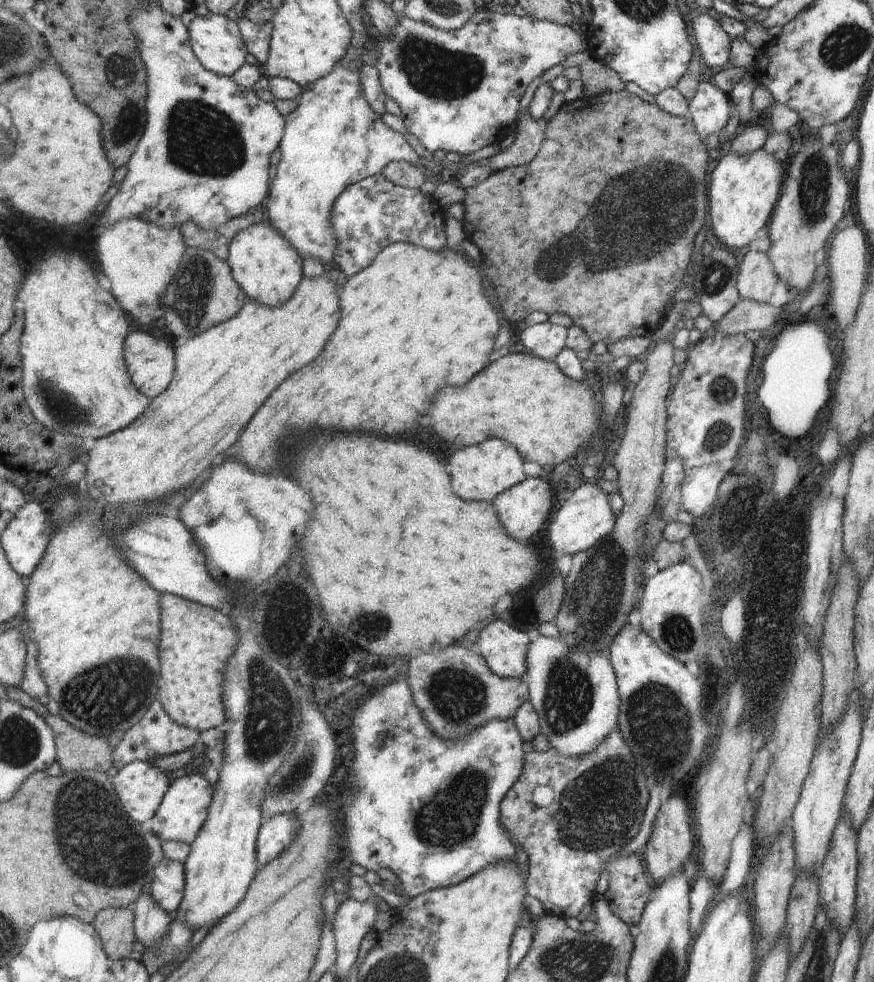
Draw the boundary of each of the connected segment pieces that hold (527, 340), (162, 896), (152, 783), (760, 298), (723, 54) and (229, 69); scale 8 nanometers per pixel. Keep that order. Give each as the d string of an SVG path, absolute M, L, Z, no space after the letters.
M550 322L536 324L535 326L521 325L520 342L524 348L530 350L532 355L548 362L554 362L556 356L565 348L567 329L552 325Z
M164 857L153 872L154 879L150 886L152 900L169 915L180 907L183 900L186 885L184 863Z
M141 761L122 766L111 782L122 809L140 825L156 815L170 787L163 771Z
M753 245L738 266L737 279L740 299L767 304L773 296L774 286L780 278L774 274L768 254L759 252Z
M701 11L692 22L701 59L712 68L724 68L730 60L731 39L712 12Z
M214 13L196 16L187 30L190 36L190 48L206 70L220 76L232 77L246 64L248 54L246 44L237 23L227 16Z

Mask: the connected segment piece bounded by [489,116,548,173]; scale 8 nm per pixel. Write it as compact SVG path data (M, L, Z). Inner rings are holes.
M530 116L520 118L517 122L516 140L509 148L491 158L489 165L491 172L525 166L532 162L542 147L547 128L548 121L544 118L540 120L533 120Z

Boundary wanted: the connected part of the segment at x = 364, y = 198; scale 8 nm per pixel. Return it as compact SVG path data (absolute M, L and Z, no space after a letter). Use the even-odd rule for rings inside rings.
M382 174L352 184L336 198L336 202L332 204L332 212L330 212L330 226L336 236L334 262L346 276L352 277L364 270L366 266L370 266L372 260L378 256L378 252L394 242L410 242L410 244L440 252L440 250L444 250L444 246L447 246L444 226L445 214L444 208L432 195L422 194L419 189L399 187L388 181Z

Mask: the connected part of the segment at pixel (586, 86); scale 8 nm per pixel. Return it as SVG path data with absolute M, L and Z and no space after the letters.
M584 51L578 54L570 54L564 58L564 62L561 63L564 69L576 67L580 70L580 80L583 83L584 97L593 96L594 90L598 92L621 92L626 88L624 83L618 74L611 70L608 66L605 66L601 61L598 61L590 52Z

